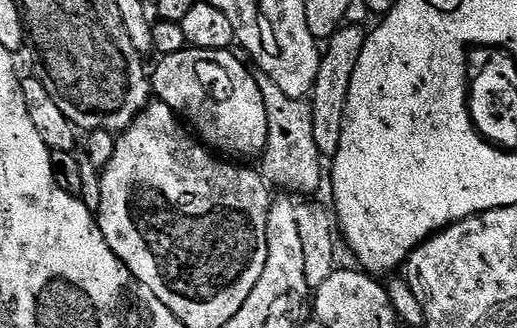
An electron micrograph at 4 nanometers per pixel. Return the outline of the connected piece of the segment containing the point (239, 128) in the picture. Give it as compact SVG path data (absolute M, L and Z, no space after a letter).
M188 47L178 53L163 56L159 60L160 64L150 71L152 95L159 102L170 105L172 111L187 120L191 130L213 152L228 157L260 157L264 154L268 140L262 89L258 89L255 74L251 70L248 72L249 64L239 54L232 54L231 50L207 51Z

